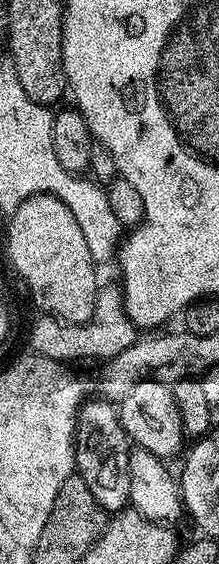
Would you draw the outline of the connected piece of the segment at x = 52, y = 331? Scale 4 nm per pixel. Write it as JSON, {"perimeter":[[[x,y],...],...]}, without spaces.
{"perimeter":[[[101,287],[96,294],[94,314],[85,324],[66,324],[47,314],[32,328],[31,351],[37,356],[51,360],[72,362],[68,360],[100,360],[107,362],[112,357],[122,354],[138,339],[138,329],[124,309],[124,294],[119,287]]]}

